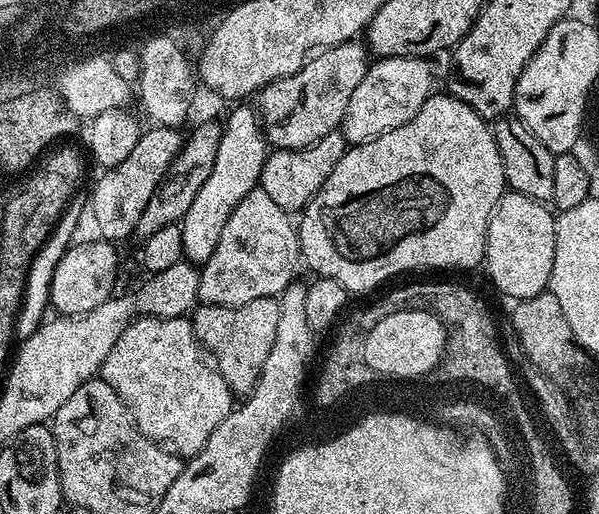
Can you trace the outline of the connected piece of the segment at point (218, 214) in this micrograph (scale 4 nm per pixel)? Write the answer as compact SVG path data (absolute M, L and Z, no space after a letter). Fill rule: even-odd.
M247 106L232 107L235 109L228 114L227 120L222 121L221 146L217 146L213 174L205 178L205 186L197 190L197 198L193 198L179 224L183 259L196 266L207 264L209 258L213 258L213 250L217 250L217 242L221 239L221 230L225 230L225 222L229 222L229 214L233 214L245 194L259 187L259 175L269 155L269 145L256 109L243 107Z

